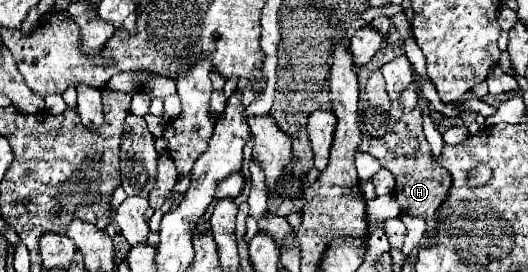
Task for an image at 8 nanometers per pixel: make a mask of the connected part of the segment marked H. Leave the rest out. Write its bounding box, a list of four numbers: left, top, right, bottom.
[368,85,452,237]

